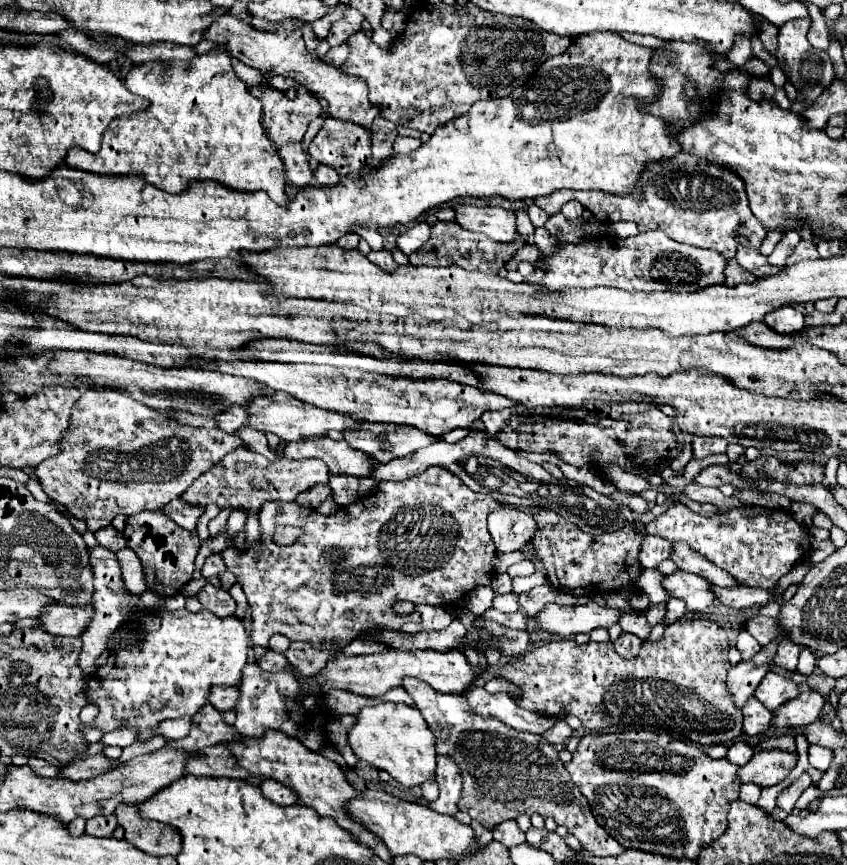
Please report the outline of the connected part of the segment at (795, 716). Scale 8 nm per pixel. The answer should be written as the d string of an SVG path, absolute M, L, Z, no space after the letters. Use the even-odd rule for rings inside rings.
M820 692L800 694L798 698L788 700L774 712L770 726L772 728L804 728L818 720L822 704L824 704L824 698L820 696Z

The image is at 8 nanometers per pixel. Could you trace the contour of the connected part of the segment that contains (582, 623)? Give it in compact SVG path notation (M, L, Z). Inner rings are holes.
M546 604L536 616L534 624L538 630L548 632L552 636L576 636L578 632L590 632L598 626L610 628L610 624L616 624L618 610L614 608L602 608L598 604L586 604L586 606L560 606L560 604Z

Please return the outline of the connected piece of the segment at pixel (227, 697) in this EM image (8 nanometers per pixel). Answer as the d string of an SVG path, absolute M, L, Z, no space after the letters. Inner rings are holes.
M216 686L216 688L212 688L210 704L212 704L214 708L218 708L220 712L234 710L238 700L240 700L240 690L238 690L238 686Z

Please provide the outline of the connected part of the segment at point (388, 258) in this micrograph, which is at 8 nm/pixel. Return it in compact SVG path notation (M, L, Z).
M382 248L382 250L372 250L372 252L368 254L368 260L374 262L376 266L384 268L384 270L390 270L390 272L392 272L392 268L396 268L396 262L394 262L392 254L390 254L386 248Z

